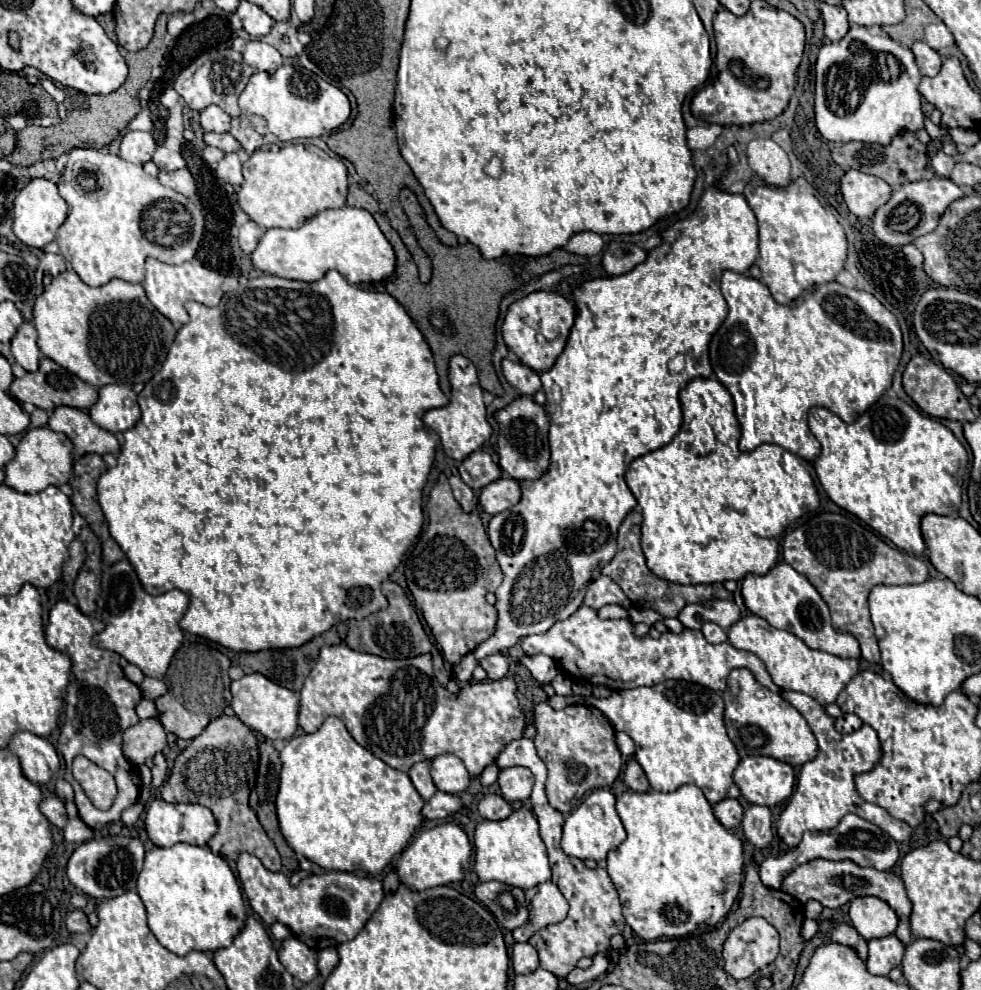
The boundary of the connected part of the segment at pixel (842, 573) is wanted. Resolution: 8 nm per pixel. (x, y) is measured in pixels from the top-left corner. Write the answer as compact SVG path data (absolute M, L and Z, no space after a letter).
M820 513L784 537L784 561L804 573L820 591L838 631L852 633L868 663L880 663L880 649L868 613L868 593L876 585L906 585L928 579L928 569L918 557L898 551L882 541L872 527L858 523L854 515Z

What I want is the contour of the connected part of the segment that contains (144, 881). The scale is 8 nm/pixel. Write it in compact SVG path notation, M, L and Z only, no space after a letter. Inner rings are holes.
M176 843L168 849L154 847L148 851L144 869L138 877L138 895L146 905L148 927L160 945L180 957L192 951L216 953L228 947L248 919L234 871L208 847Z

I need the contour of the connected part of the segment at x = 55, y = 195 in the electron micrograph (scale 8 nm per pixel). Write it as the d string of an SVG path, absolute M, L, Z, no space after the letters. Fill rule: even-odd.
M32 179L16 197L14 201L14 233L18 239L30 247L42 249L50 241L54 241L54 235L58 227L66 221L68 217L68 205L60 197L56 183L48 179Z

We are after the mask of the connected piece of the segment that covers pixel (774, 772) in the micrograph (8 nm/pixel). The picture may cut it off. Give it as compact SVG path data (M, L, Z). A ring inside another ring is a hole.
M744 757L734 771L734 783L748 803L772 807L792 795L794 769L774 757Z

